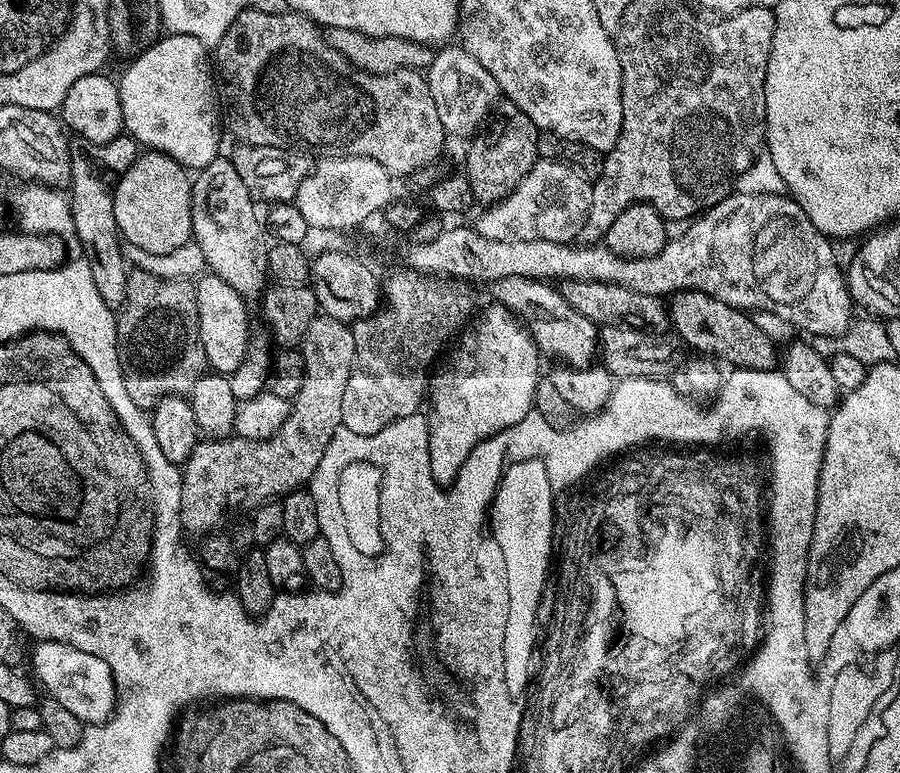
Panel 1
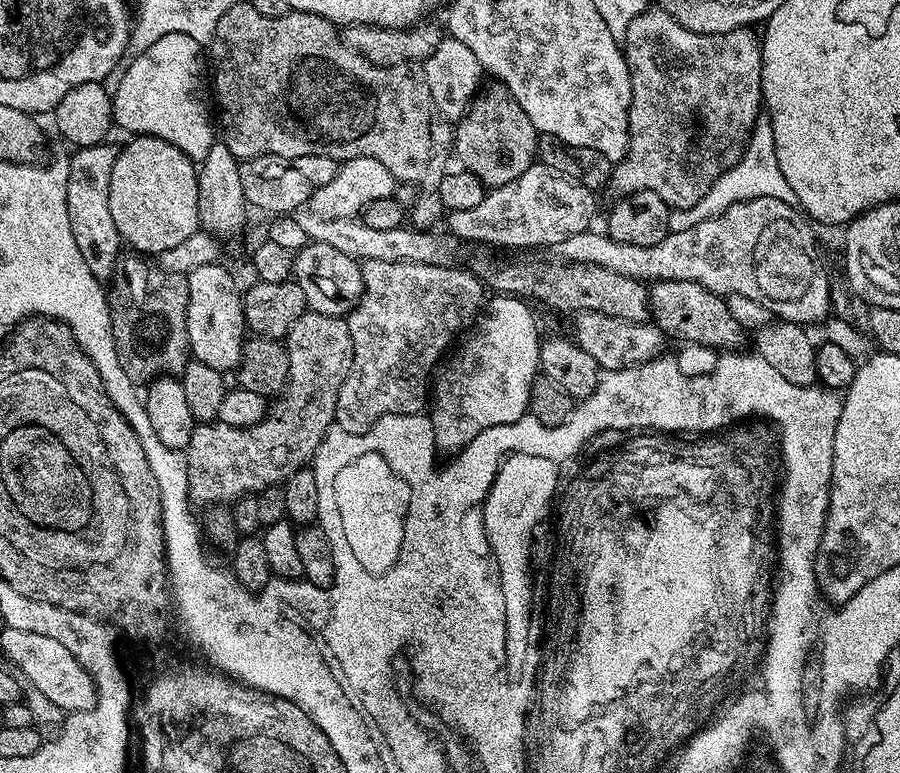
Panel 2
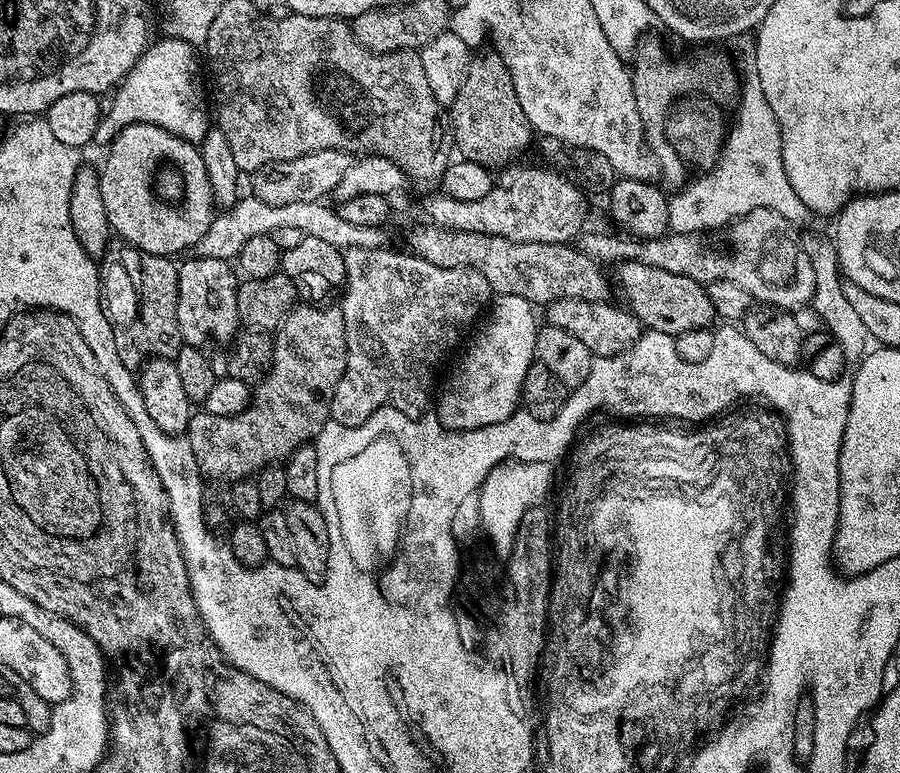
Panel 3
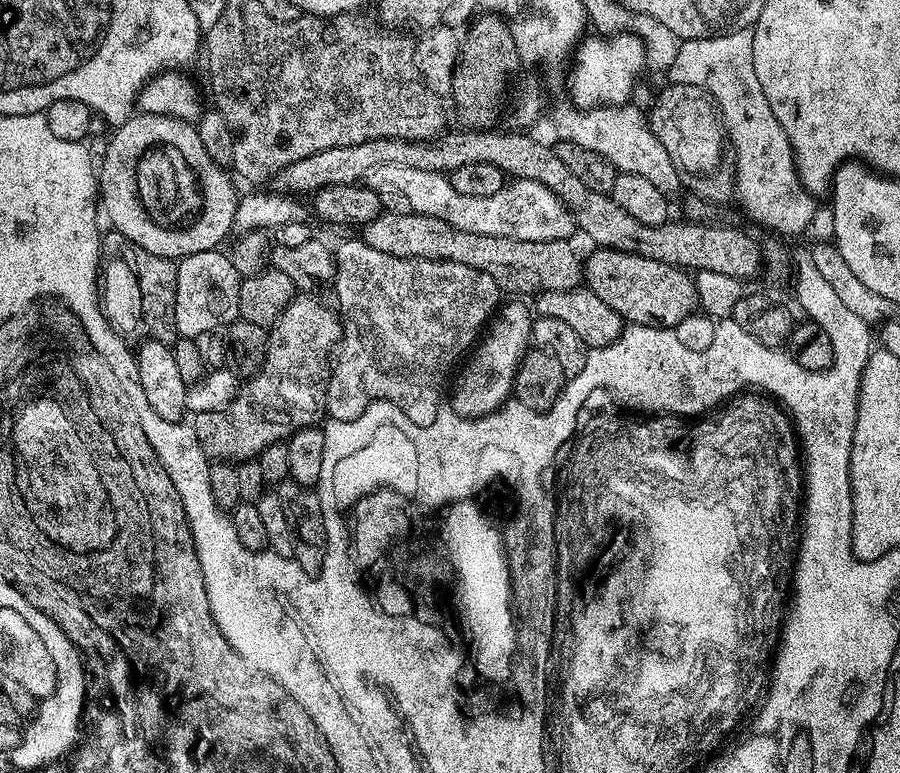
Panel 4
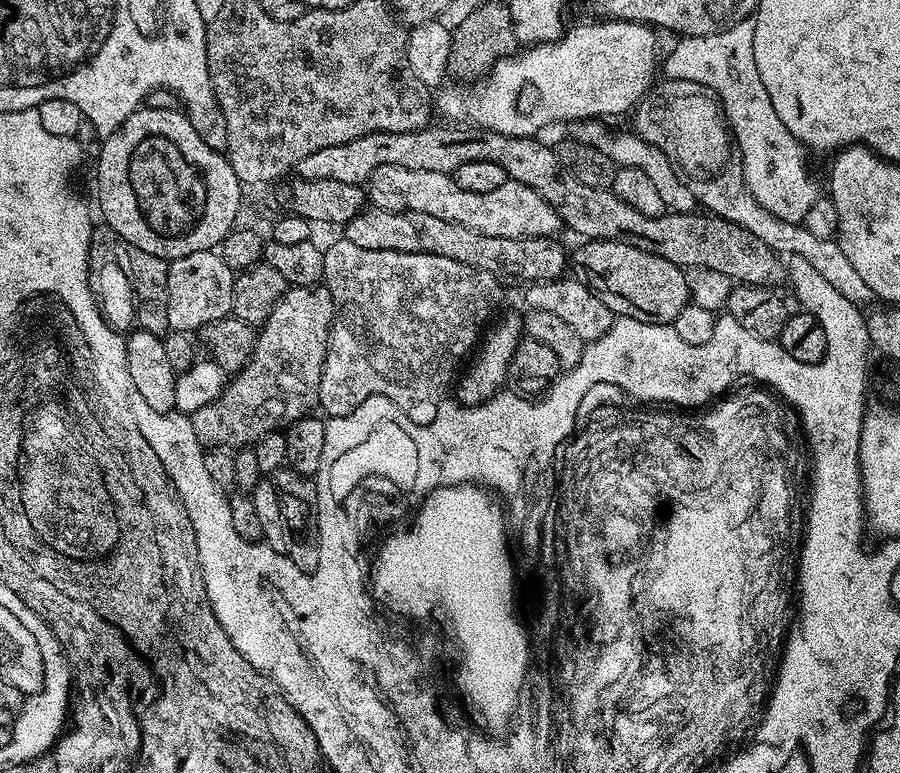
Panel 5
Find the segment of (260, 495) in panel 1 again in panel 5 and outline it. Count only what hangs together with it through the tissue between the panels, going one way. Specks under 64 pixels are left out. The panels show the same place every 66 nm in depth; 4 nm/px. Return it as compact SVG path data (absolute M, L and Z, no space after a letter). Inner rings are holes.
M289 287L274 306L270 318L266 318L266 322L259 325L252 357L246 362L244 369L235 373L225 383L224 392L218 398L214 398L214 402L206 402L202 410L190 413L198 442L208 450L247 449L249 446L255 446L266 434L287 429L289 424L309 415L317 407L320 398L318 386L328 349L328 335L332 333L333 315L332 295L329 294L327 287Z

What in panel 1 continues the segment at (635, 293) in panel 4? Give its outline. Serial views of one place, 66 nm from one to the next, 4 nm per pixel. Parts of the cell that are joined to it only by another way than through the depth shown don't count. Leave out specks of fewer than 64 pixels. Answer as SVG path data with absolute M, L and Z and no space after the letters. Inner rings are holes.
M678 292L671 297L667 305L671 331L676 331L686 343L697 348L697 353L708 358L715 358L733 369L773 371L778 364L778 346L758 326L754 326L747 311L718 302L710 294L701 292Z

